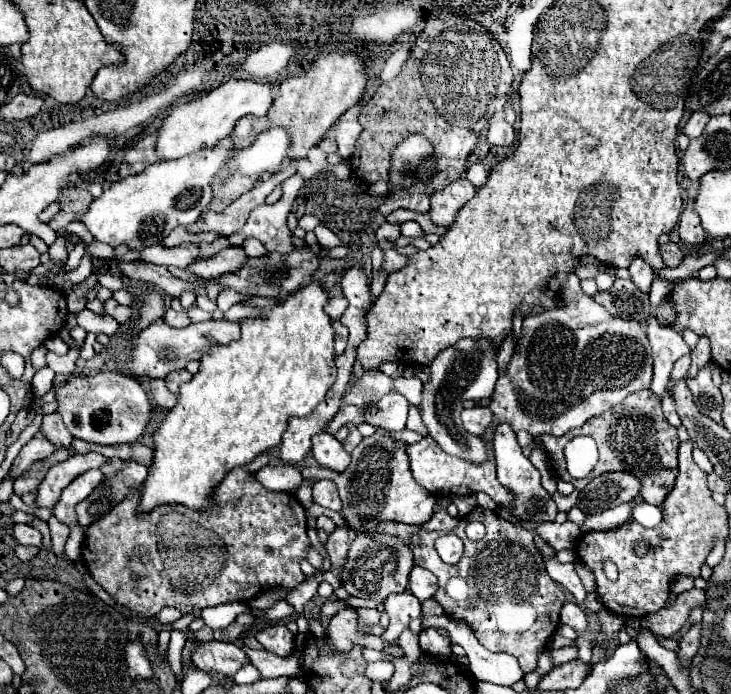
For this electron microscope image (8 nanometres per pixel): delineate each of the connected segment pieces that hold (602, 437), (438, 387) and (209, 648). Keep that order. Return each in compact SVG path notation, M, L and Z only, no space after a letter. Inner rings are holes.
M651 390L635 392L619 404L619 408L613 408L611 412L605 412L603 416L595 416L595 420L587 420L583 428L567 432L567 436L553 438L553 436L543 436L545 448L555 456L555 466L559 470L559 478L565 482L571 482L577 490L583 490L595 476L601 476L605 472L615 472L615 470L627 470L633 472L643 480L643 492L641 496L645 502L663 506L663 500L675 486L675 476L677 476L677 448L679 448L679 438L677 438L677 428L673 428L663 412L661 412L661 402ZM573 436L591 436L597 446L599 446L599 462L593 468L593 472L583 478L575 480L569 476L565 468L565 456L563 448Z
M461 338L457 344L441 350L429 364L431 378L423 384L421 418L435 442L453 456L463 456L465 460L485 460L485 444L481 438L469 434L459 418L463 402L479 396L491 396L499 370L497 370L497 348L489 338Z
M217 640L199 644L193 650L191 660L197 668L201 668L205 672L217 672L217 674L225 674L225 676L233 676L243 664L249 662L241 648L237 648L235 644L217 642Z

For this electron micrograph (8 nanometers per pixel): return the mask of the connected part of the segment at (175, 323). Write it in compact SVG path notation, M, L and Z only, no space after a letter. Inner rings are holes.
M167 308L167 312L165 312L163 320L165 320L167 324L171 324L173 328L183 328L183 326L187 326L187 324L189 324L187 312L175 312L173 308Z

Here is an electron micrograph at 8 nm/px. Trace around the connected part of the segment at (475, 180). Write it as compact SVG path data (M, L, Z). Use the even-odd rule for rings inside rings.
M475 162L475 164L469 166L469 170L465 172L465 178L479 188L479 186L485 182L485 178L487 178L487 168L485 168L481 162Z

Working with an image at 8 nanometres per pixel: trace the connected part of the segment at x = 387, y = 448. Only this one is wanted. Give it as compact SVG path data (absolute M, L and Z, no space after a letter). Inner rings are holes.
M377 428L373 436L363 438L357 448L351 452L351 464L345 472L335 474L321 466L317 468L303 468L303 478L331 478L339 488L339 496L343 500L343 516L349 526L353 528L375 528L379 520L395 520L407 524L425 524L433 516L435 496L415 484L409 468L407 444L399 442L391 436L391 430Z

